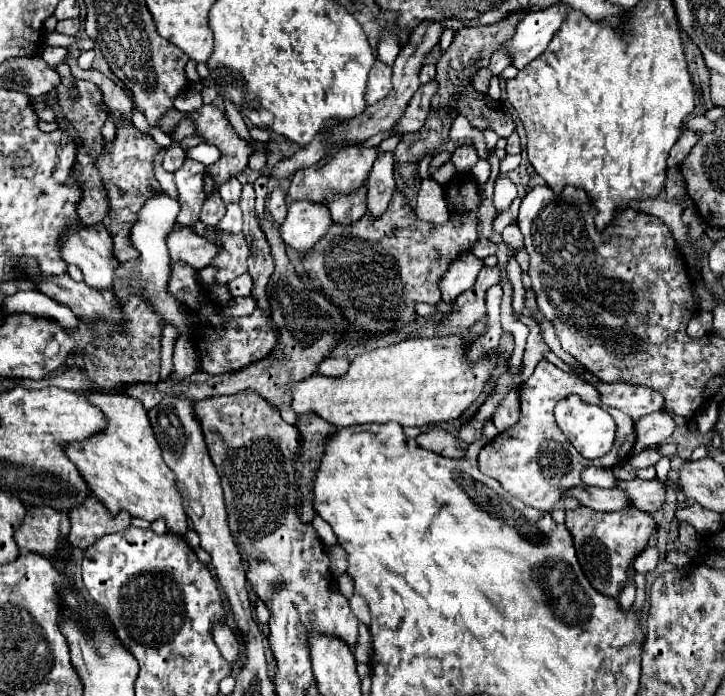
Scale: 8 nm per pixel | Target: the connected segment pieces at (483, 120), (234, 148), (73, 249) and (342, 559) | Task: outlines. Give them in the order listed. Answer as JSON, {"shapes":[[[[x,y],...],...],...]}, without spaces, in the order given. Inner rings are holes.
{"shapes":[[[[515,11],[493,25],[461,27],[455,33],[453,43],[437,61],[437,75],[435,75],[437,91],[431,97],[431,109],[429,109],[425,125],[415,133],[405,133],[401,137],[397,149],[393,151],[393,167],[399,171],[401,183],[405,187],[413,187],[417,183],[417,169],[425,157],[445,151],[445,145],[449,143],[451,125],[457,115],[465,115],[475,129],[479,129],[479,131],[491,129],[499,137],[505,137],[505,139],[515,131],[511,111],[501,101],[491,99],[487,93],[477,93],[473,89],[473,77],[479,69],[489,65],[489,59],[497,51],[497,47],[501,47],[505,41],[509,41],[515,35],[515,29],[525,15],[527,15],[527,11]]],[[[203,105],[199,111],[189,115],[197,123],[197,135],[205,137],[207,143],[219,147],[219,151],[223,153],[223,157],[215,165],[207,167],[207,173],[215,177],[217,185],[245,171],[251,147],[243,139],[239,139],[239,135],[229,125],[227,117],[215,105]]],[[[105,225],[79,227],[77,235],[65,239],[65,261],[83,271],[85,283],[97,291],[109,291],[115,285],[115,271],[119,267],[113,255],[113,239]]],[[[333,545],[333,547],[327,547],[327,553],[329,553],[329,559],[331,559],[331,571],[337,575],[345,573],[347,571],[347,557],[345,557],[345,549],[341,549],[341,545]]]]}

